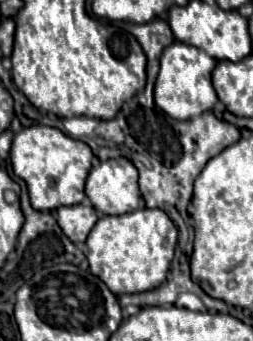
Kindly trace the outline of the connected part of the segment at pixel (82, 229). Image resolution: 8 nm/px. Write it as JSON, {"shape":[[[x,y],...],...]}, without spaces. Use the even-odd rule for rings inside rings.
{"shape":[[[81,202],[75,206],[61,206],[57,210],[57,222],[61,230],[75,242],[83,244],[87,240],[87,234],[99,220],[95,208],[89,202]]]}

